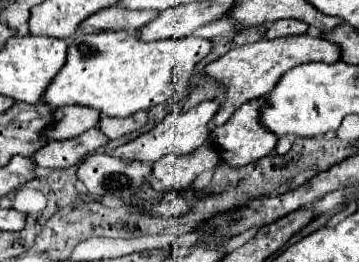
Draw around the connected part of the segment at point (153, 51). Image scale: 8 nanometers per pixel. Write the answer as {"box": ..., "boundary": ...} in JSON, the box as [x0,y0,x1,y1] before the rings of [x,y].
{"box":[44,32,212,116],"boundary":[[[96,32],[96,34],[80,34],[74,38],[74,42],[68,48],[68,62],[64,64],[64,70],[56,76],[56,82],[48,86],[48,94],[44,94],[44,102],[50,102],[54,108],[80,104],[90,106],[102,112],[102,116],[132,116],[138,110],[148,110],[156,104],[184,100],[190,96],[192,88],[192,76],[196,64],[206,58],[212,52],[212,40],[198,38],[198,36],[186,36],[178,40],[156,40],[156,42],[144,42],[140,40],[140,32]]]}

